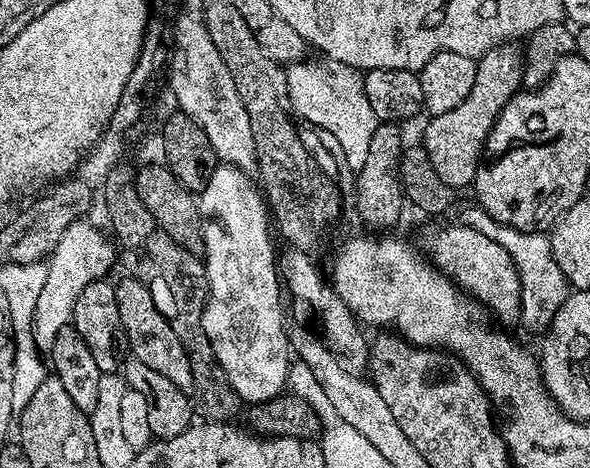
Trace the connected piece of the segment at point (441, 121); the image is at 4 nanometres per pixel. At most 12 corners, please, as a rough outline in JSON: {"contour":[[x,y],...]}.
{"contour":[[524,55],[476,60],[474,87],[431,117],[422,147],[454,190],[473,183],[498,114],[521,91]]}

